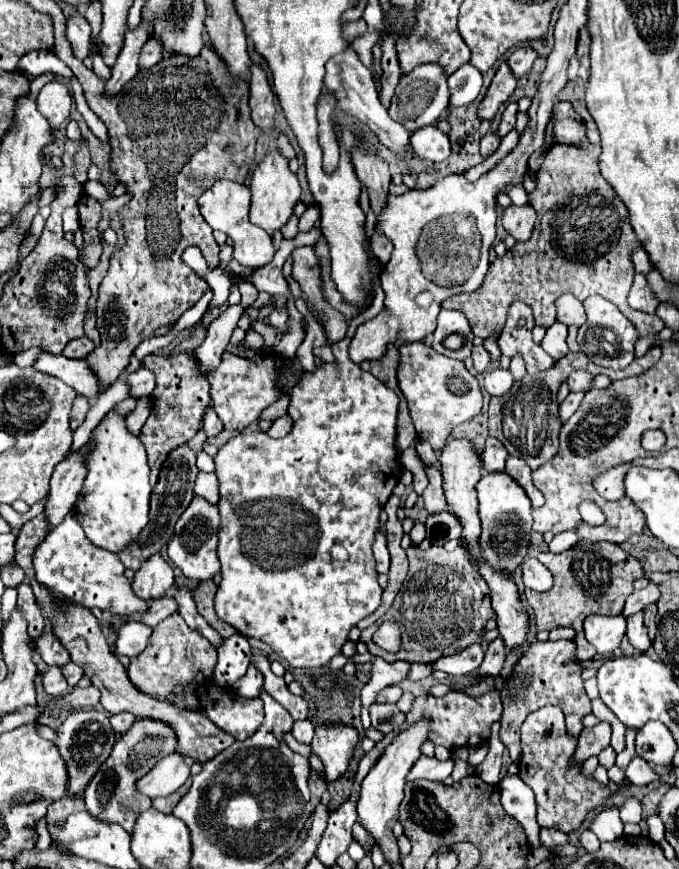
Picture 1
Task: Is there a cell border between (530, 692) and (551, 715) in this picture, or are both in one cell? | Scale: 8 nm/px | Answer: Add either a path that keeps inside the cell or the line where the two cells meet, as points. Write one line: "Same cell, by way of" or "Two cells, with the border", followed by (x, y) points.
Two cells, with the border (518, 762), (522, 754), (520, 741), (521, 726), (529, 714), (540, 710), (542, 707), (548, 705), (561, 707), (569, 734), (577, 736)

